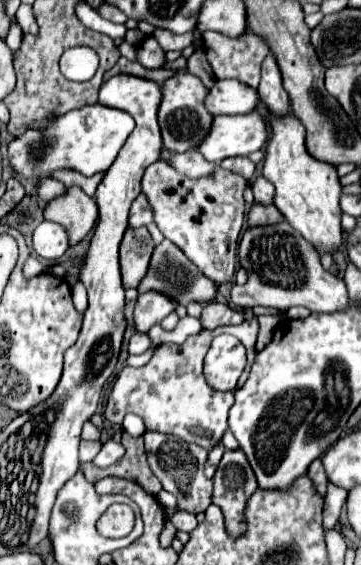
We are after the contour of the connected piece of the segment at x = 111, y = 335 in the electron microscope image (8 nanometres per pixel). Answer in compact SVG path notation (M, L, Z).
M117 74L101 86L99 102L103 106L111 106L111 108L119 108L119 110L129 112L137 124L135 124L135 130L127 138L125 148L121 148L117 160L113 162L113 168L109 168L109 172L105 172L105 178L99 184L97 194L95 194L95 202L99 206L99 222L97 222L95 236L91 238L91 246L89 246L89 252L85 256L85 262L83 262L81 274L79 274L79 280L85 284L87 294L89 294L89 306L83 314L83 328L79 332L79 340L65 352L65 368L63 368L63 376L61 376L61 382L59 382L57 390L49 396L49 400L39 404L39 408L35 408L29 414L29 416L33 416L33 420L39 414L39 436L47 436L47 444L45 444L43 454L41 454L41 478L39 478L39 490L37 490L37 516L35 516L29 540L27 540L27 548L33 548L35 544L39 544L49 534L49 516L51 516L51 508L55 504L55 496L63 488L63 484L67 480L71 480L79 470L77 446L79 446L79 440L81 440L79 438L81 426L95 414L99 398L101 398L101 390L115 370L119 348L121 348L125 326L127 326L125 292L123 292L123 286L121 286L121 272L119 272L119 242L123 238L123 232L127 230L129 206L141 194L139 182L141 182L143 170L159 158L161 148L163 148L159 122L157 122L157 110L159 110L159 104L161 104L161 86L157 82L147 80L147 78L137 78L137 76L131 76L131 74Z

